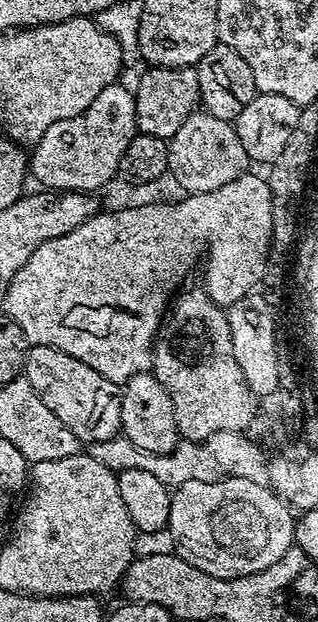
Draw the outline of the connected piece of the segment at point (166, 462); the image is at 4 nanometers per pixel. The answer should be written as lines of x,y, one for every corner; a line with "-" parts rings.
224,430
220,434
212,434
212,438
207,440
182,440
168,454
152,454
151,452
142,452
131,440
127,440
125,436
119,434
108,442
96,442
89,445
88,455
96,458
96,462
104,462
104,466
108,466
116,474
137,468
148,470
148,474
160,478
160,482
164,482
171,489
180,487
184,482
216,482
217,480
226,480
230,476
232,478
248,478
248,482
266,484
270,479
268,456
262,453
262,448
256,441
249,440
248,437
246,432

